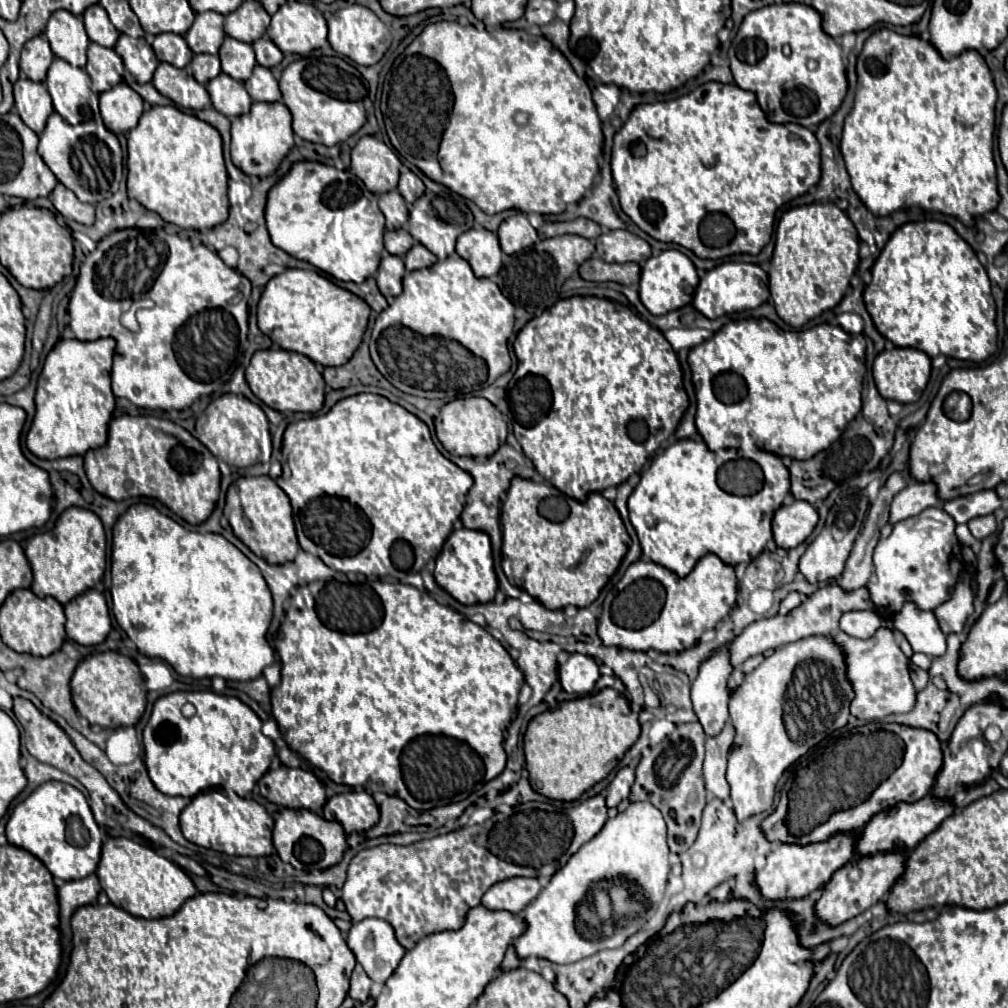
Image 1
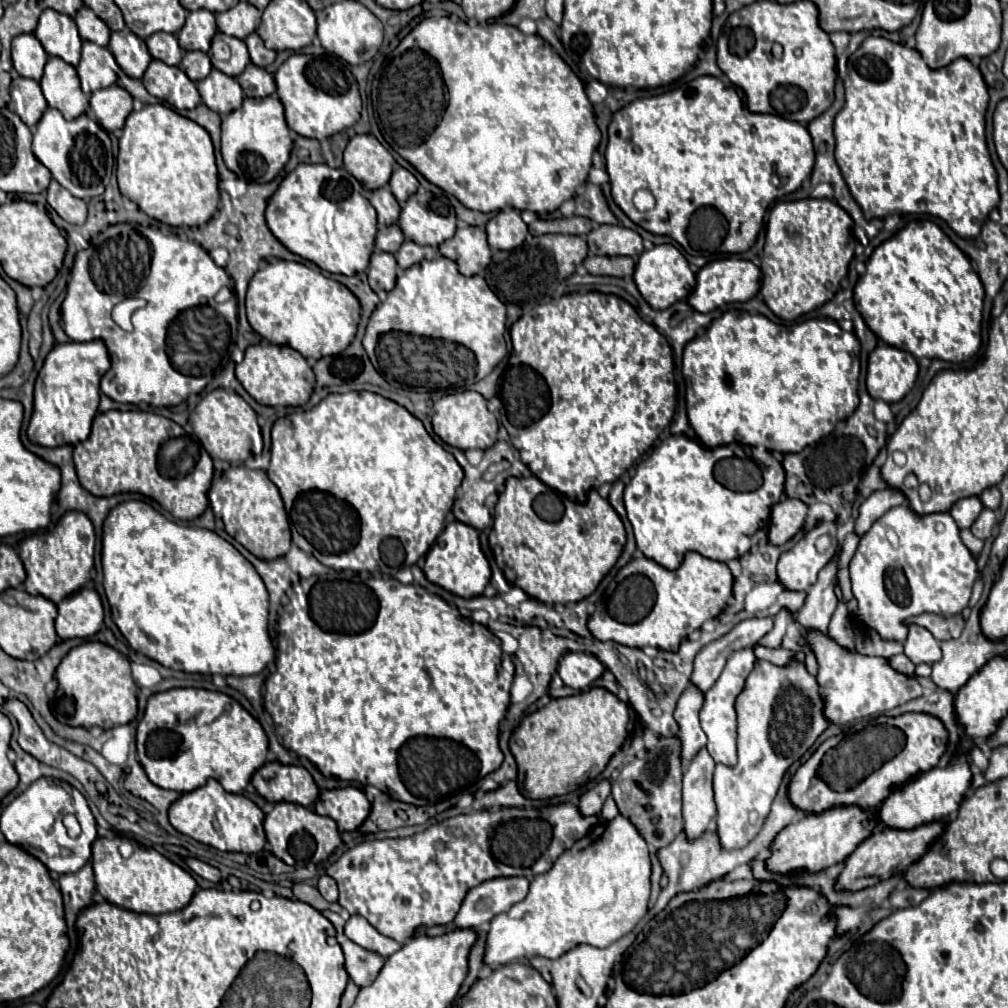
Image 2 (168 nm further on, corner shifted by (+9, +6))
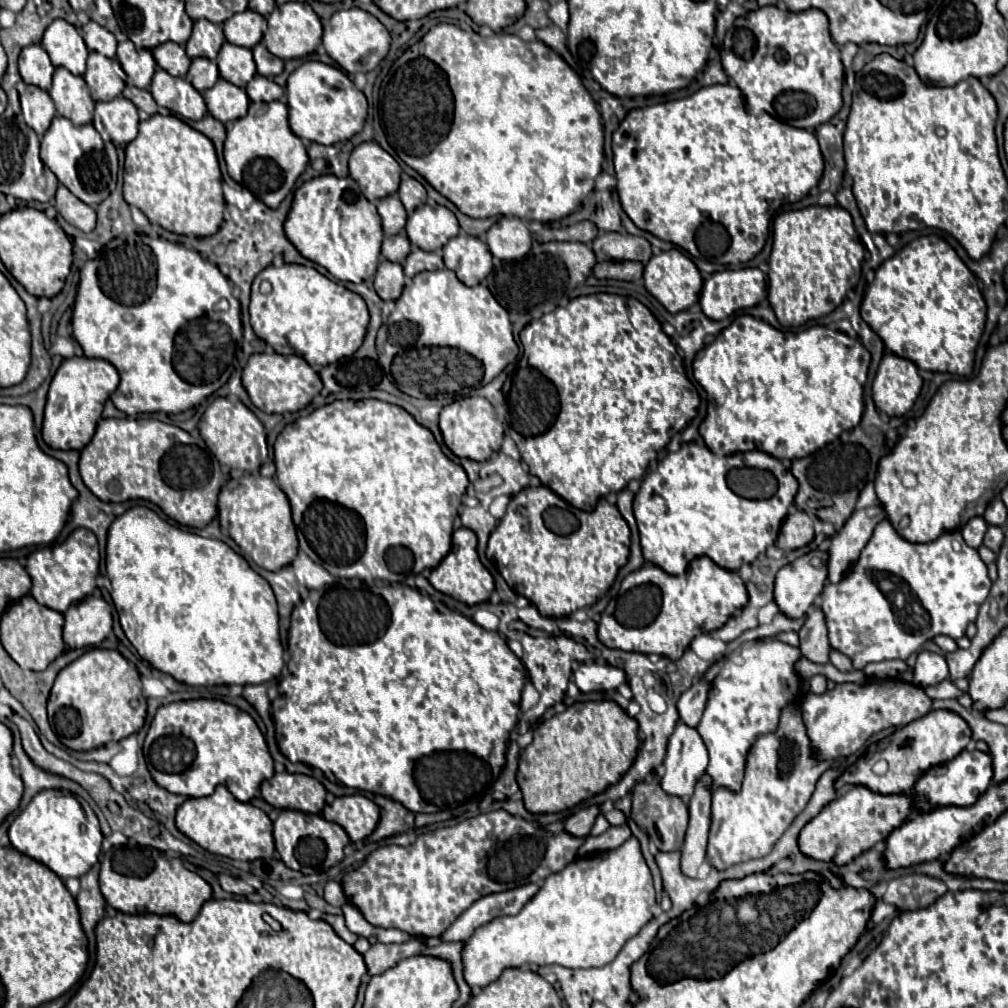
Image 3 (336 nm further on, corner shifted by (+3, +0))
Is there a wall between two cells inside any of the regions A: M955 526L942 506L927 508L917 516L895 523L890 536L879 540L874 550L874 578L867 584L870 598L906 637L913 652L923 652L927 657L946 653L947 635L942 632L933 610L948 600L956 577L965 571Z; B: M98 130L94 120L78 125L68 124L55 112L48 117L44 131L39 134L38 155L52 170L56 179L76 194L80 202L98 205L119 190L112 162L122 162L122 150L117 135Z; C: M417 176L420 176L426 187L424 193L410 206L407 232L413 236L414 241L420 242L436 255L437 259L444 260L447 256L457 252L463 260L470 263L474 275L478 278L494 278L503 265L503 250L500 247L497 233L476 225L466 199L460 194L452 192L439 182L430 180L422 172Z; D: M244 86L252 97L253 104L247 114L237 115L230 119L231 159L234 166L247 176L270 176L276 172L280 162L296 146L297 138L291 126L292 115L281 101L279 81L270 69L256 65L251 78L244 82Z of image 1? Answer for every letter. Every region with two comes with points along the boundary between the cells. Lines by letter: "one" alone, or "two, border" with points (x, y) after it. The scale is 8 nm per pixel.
A: two, border (932, 611), (922, 610), (913, 602), (907, 600), (896, 611), (886, 616)
B: one
C: two, border (476, 225), (464, 231), (456, 239), (455, 251)
D: two, border (280, 101), (266, 101), (253, 102)

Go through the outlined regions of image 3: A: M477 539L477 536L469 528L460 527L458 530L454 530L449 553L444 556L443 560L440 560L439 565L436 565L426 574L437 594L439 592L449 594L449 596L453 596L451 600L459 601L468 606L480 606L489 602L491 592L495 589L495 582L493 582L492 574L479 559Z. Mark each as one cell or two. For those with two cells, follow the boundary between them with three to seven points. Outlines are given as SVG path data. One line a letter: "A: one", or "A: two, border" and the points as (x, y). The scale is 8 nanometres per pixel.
A: one

